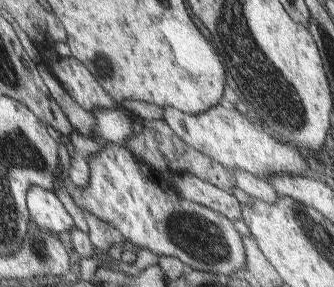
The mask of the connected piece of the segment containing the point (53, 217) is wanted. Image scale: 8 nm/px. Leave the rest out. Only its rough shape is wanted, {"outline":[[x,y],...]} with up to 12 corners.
{"outline":[[52,190],[28,196],[33,222],[54,235],[73,218]]}

